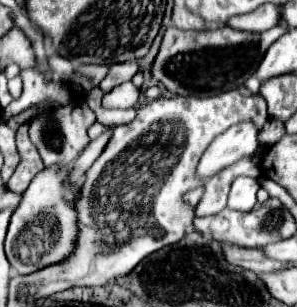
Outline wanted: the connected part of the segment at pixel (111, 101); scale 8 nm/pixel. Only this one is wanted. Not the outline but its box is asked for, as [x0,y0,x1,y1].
[102,81,139,109]

